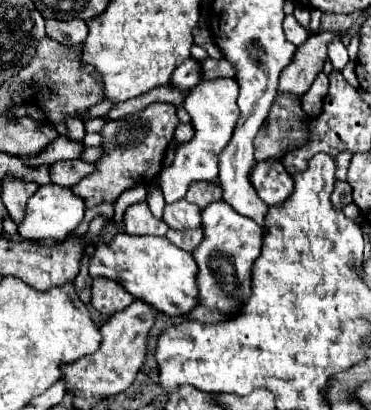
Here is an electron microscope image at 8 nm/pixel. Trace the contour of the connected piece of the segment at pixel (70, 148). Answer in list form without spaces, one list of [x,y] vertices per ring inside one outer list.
[[[59,136],[55,142],[51,142],[47,148],[43,148],[39,154],[35,156],[21,156],[21,160],[25,162],[25,166],[51,166],[53,162],[59,160],[73,160],[79,158],[83,150],[81,142],[71,142],[65,136]]]

